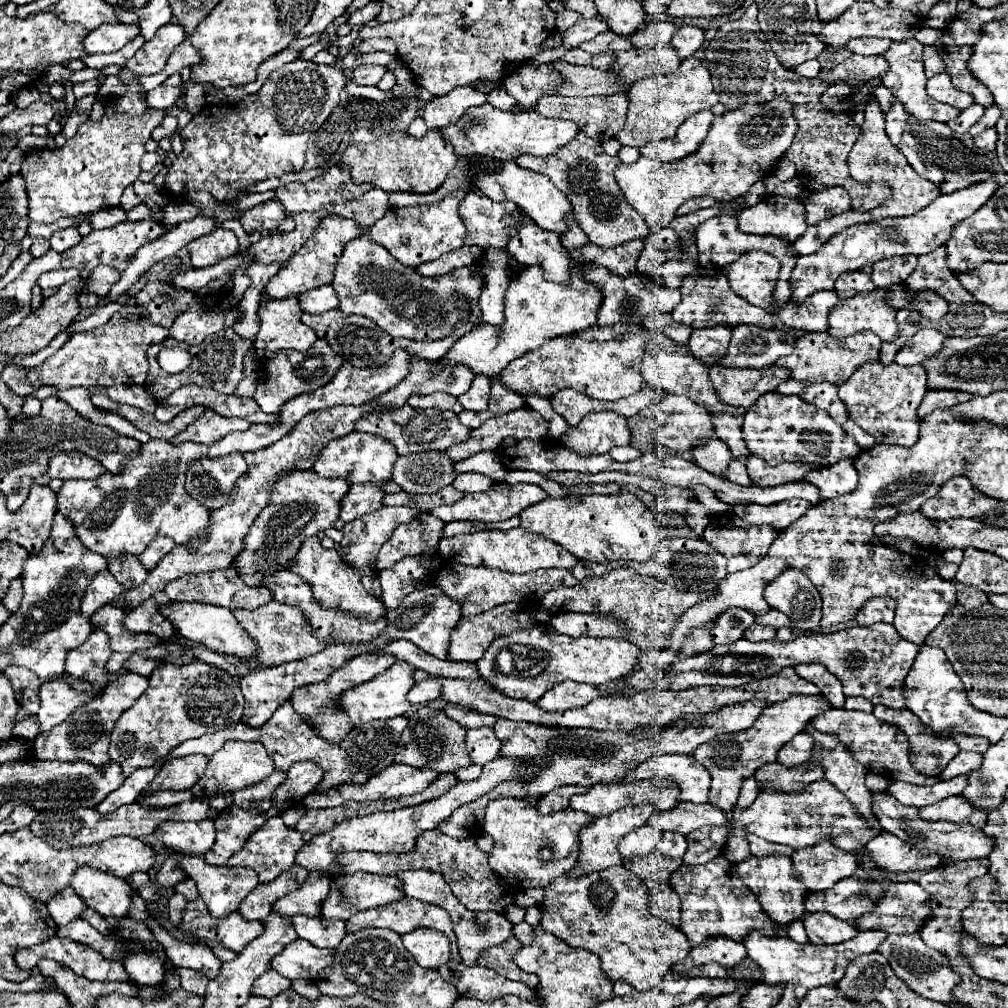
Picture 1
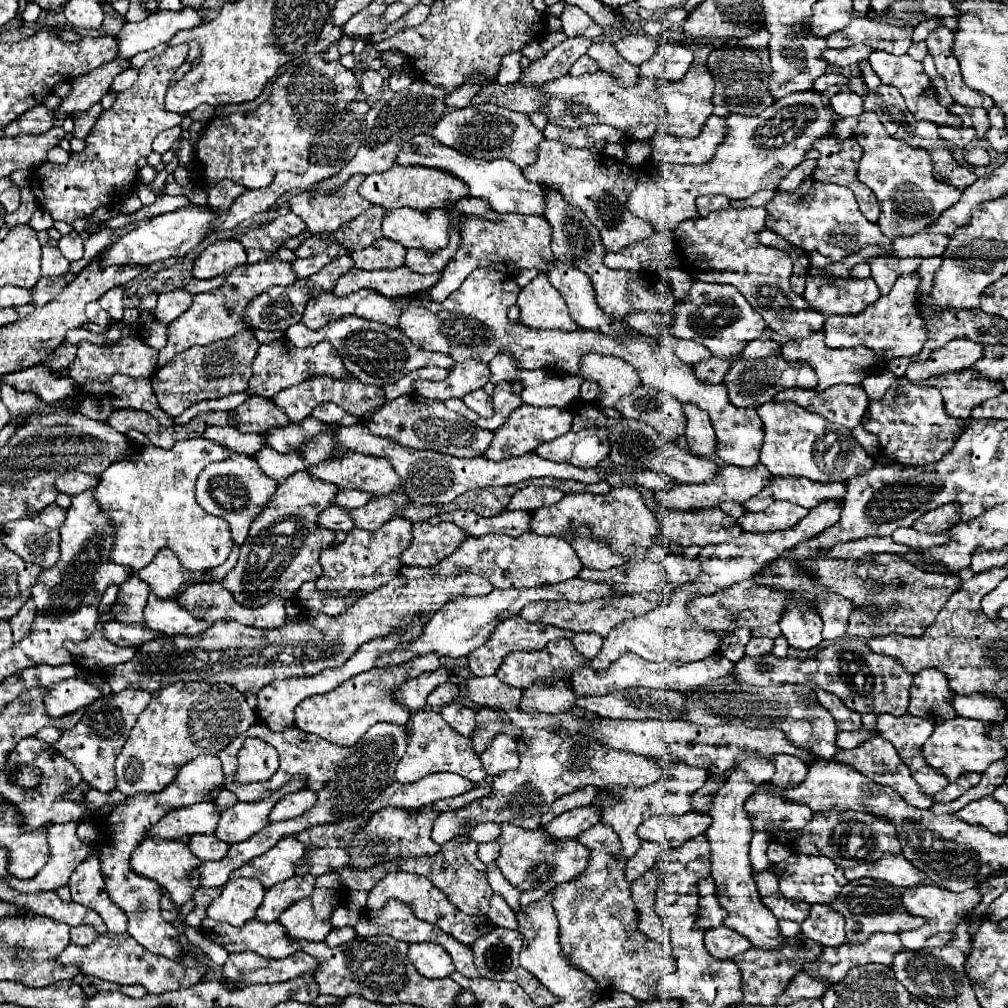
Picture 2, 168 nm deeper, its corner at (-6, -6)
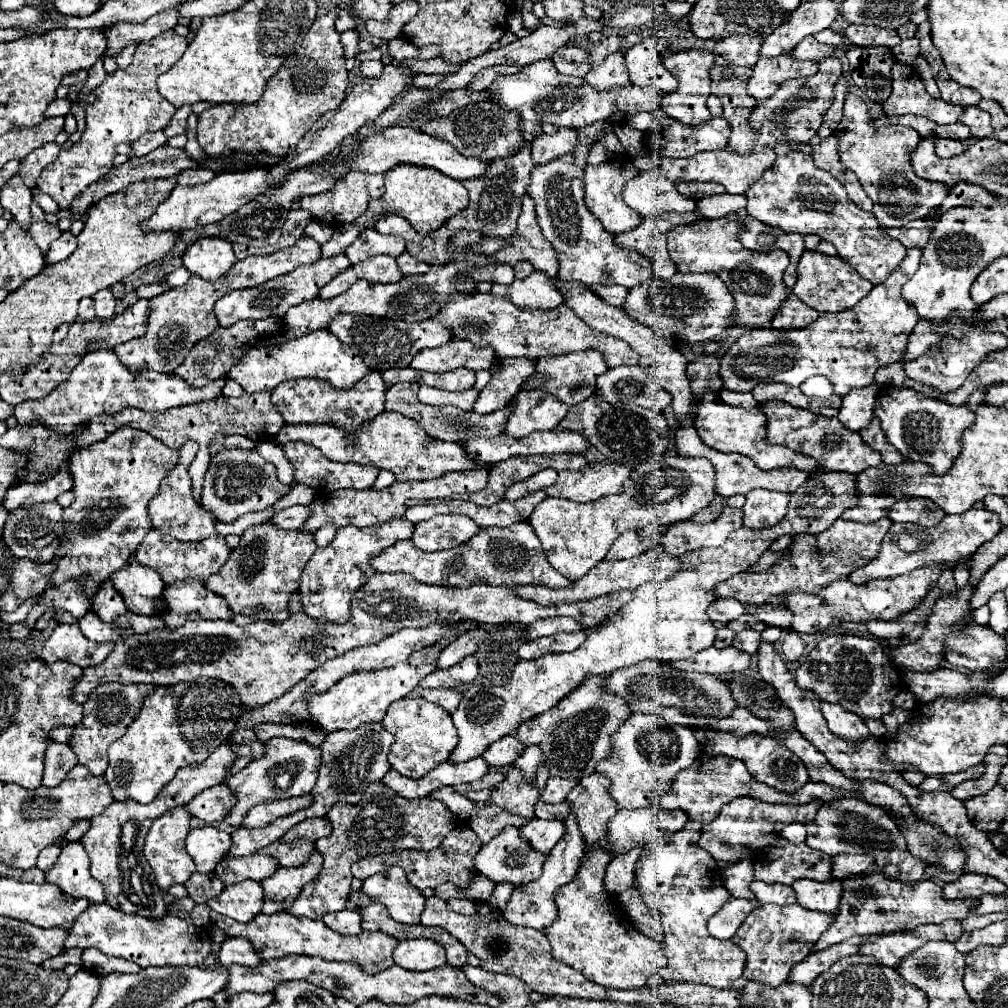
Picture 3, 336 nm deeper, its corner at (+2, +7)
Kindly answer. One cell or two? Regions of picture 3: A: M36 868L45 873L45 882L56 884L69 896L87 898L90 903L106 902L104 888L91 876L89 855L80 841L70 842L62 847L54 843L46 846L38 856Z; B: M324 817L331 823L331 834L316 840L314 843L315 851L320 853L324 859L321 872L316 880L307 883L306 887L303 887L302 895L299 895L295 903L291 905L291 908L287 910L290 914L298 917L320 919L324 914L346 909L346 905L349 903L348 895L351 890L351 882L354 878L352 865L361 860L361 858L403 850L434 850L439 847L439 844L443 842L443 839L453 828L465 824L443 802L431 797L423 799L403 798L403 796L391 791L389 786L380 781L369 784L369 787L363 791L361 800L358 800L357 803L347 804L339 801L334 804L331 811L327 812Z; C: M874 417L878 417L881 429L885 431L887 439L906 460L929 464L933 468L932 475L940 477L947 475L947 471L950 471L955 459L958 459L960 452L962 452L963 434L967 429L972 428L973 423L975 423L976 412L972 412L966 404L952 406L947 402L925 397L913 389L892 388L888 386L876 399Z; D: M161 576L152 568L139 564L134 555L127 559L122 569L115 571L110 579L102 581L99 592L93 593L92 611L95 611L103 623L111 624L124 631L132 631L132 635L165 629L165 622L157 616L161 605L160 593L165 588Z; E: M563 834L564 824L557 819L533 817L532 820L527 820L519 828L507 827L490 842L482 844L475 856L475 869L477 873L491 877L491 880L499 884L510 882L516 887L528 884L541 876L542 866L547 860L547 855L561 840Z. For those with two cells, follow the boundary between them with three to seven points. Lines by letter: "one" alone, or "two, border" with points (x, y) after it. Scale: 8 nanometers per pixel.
A: two, border (62, 847), (55, 861), (45, 872)
B: one
C: one
D: two, border (110, 578), (111, 586), (121, 596), (124, 605), (130, 611), (147, 616), (156, 616)
E: two, border (519, 828), (518, 835), (535, 850), (546, 855)

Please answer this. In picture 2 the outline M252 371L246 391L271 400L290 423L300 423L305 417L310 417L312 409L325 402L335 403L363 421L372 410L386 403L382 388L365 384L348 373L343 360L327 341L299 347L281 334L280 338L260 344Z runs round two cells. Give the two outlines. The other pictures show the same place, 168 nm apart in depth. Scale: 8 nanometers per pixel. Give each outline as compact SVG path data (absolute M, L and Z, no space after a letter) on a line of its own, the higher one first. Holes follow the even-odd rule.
M281 334L280 338L260 344L255 359L252 362L252 377L247 390L253 396L261 396L271 400L281 389L300 384L311 376L327 375L335 378L350 377L347 369L343 366L343 360L337 354L335 348L327 341L299 347L294 342Z
M323 375L311 376L300 382L300 384L279 390L271 398L271 402L284 413L290 423L300 423L305 417L311 416L312 409L316 405L321 405L325 402L335 403L343 407L346 412L351 412L355 416L361 417L364 421L372 414L372 410L379 409L379 406L383 406L386 400L382 388L365 384L352 375L344 378Z

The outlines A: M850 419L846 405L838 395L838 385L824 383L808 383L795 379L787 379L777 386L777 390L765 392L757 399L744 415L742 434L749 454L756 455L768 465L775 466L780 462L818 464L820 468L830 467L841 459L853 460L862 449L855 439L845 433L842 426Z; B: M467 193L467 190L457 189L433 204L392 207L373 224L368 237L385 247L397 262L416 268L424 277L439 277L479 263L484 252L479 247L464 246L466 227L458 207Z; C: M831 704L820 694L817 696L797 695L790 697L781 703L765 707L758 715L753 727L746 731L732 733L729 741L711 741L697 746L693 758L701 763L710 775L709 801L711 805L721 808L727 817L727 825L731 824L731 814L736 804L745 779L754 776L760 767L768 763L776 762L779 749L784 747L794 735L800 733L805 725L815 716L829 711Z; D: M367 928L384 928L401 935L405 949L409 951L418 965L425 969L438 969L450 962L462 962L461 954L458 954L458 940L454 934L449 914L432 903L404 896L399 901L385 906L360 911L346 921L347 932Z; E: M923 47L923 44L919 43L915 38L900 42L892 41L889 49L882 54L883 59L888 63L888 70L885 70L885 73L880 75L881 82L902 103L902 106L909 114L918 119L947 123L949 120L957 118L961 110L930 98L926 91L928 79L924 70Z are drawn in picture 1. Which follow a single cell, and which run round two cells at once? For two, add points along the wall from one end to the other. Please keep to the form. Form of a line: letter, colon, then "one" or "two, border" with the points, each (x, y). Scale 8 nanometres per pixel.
A: two, border (776, 390), (783, 394), (796, 394), (804, 400), (819, 406), (841, 426)
B: two, border (463, 246), (450, 250), (433, 260), (423, 262), (416, 268)
C: one
D: two, border (402, 936), (406, 932), (420, 927), (440, 930), (448, 939), (450, 961)
E: one

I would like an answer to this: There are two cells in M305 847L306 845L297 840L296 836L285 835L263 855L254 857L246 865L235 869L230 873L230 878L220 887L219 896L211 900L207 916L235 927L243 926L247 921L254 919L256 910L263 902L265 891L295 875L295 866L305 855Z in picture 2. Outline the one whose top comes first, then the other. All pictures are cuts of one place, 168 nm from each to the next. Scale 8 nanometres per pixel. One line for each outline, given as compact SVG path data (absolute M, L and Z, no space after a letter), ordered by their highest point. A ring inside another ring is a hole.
M285 835L267 852L249 860L246 865L230 873L231 879L242 877L259 879L265 890L287 881L295 875L295 866L305 855L306 845L294 835Z
M228 878L220 887L219 896L211 900L207 916L235 927L243 926L254 919L265 891L259 879Z

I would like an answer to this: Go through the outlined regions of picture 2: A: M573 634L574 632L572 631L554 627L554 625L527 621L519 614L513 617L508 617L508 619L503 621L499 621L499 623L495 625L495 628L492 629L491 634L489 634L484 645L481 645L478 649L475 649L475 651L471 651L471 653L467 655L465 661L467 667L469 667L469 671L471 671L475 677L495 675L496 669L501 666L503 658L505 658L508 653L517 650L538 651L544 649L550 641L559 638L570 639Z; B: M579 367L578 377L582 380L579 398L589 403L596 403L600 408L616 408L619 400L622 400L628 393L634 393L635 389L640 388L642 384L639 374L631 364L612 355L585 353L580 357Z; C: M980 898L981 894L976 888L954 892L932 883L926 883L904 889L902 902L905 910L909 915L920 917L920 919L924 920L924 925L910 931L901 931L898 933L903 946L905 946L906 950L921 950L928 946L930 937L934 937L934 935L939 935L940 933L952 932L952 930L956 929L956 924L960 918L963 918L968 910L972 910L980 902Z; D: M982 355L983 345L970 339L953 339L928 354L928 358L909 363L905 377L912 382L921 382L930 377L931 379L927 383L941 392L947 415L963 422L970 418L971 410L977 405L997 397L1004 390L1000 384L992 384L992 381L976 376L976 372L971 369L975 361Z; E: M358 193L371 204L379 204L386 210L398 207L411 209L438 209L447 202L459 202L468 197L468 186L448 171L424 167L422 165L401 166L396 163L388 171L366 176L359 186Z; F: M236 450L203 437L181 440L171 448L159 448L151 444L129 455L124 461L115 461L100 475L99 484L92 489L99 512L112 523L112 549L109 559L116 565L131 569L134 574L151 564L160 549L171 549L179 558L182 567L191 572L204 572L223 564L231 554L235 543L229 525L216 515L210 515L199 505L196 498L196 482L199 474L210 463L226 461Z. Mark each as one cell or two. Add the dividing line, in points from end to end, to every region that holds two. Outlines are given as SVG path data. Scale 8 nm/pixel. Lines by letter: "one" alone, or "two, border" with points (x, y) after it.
A: one
B: two, border (582, 382), (584, 380), (592, 380), (596, 384), (598, 388), (596, 402)
C: one
D: two, border (970, 369), (967, 367), (961, 370), (942, 372), (930, 377)
E: one
F: one

